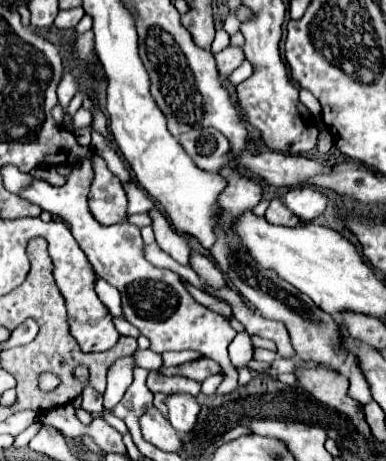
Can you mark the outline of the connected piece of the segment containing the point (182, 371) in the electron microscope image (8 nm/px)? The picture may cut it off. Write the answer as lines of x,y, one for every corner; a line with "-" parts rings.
197,359
197,361
187,361
183,365
175,365
175,367
161,367
161,375
185,375
187,379
195,379
197,383
203,383
207,377
221,373
223,369
219,367
219,363
215,363
213,359

